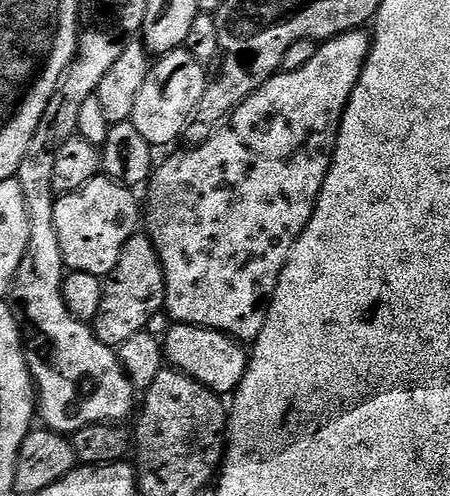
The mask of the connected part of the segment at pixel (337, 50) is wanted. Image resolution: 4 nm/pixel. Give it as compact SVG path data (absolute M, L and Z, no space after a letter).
M364 28L353 29L350 33L344 33L338 37L330 37L329 40L320 42L315 51L315 59L307 63L307 67L299 67L299 71L279 72L259 91L255 91L242 103L228 118L227 123L222 124L217 132L209 136L209 140L202 145L186 148L186 153L177 153L169 157L165 162L158 164L153 170L151 180L148 182L149 206L144 206L143 221L149 224L147 235L153 240L157 254L161 260L161 266L165 272L165 308L166 314L173 316L174 322L183 325L198 325L204 329L214 329L228 337L242 343L252 343L257 340L259 331L263 331L263 323L267 323L267 311L275 295L275 287L279 287L279 275L283 275L283 267L291 255L291 247L299 239L303 227L311 219L311 215L317 206L317 197L321 194L323 183L327 179L327 171L333 162L333 152L337 146L337 136L341 130L341 120L345 114L347 103L363 75L363 67L369 58L371 37Z

